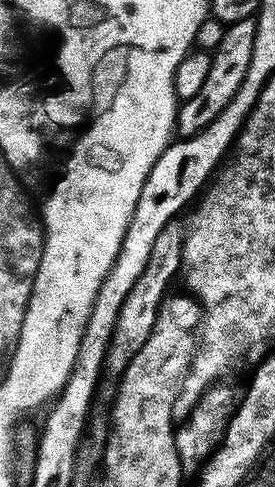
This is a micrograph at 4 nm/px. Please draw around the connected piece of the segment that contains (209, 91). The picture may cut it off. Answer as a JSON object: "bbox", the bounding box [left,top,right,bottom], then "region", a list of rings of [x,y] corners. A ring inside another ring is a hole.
{"bbox":[176,18,255,136],"region":[[[255,18],[225,26],[222,45],[218,45],[218,49],[212,52],[210,73],[206,76],[206,82],[195,97],[183,100],[179,104],[176,113],[176,130],[181,136],[193,135],[206,129],[206,125],[210,125],[210,121],[214,121],[214,117],[218,117],[218,113],[222,113],[226,105],[230,105],[234,93],[238,93],[238,85],[242,85],[246,77],[246,69],[250,69],[250,53],[254,53],[255,36]]]}

